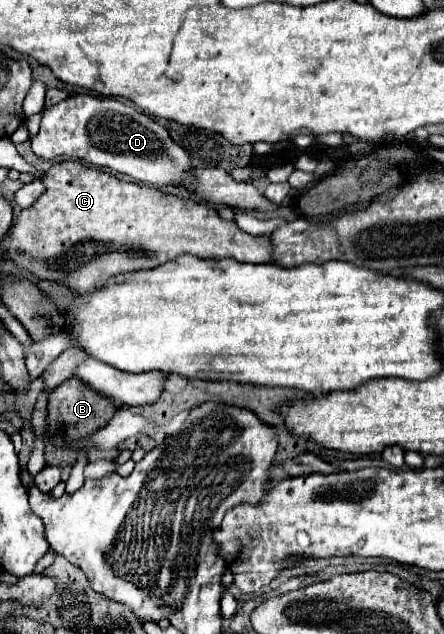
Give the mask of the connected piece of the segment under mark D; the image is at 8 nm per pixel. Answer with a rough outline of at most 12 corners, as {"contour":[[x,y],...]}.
{"contour":[[72,95],[30,117],[40,159],[78,157],[156,187],[192,167],[162,125]]}

